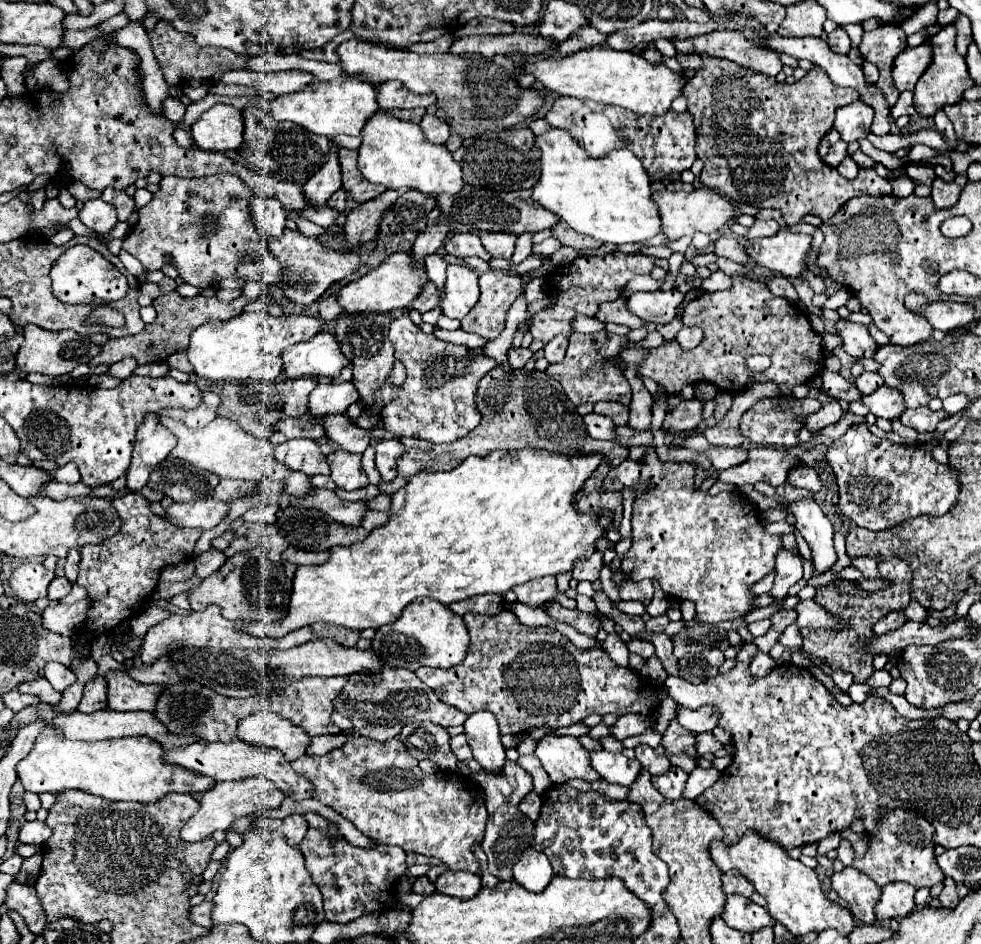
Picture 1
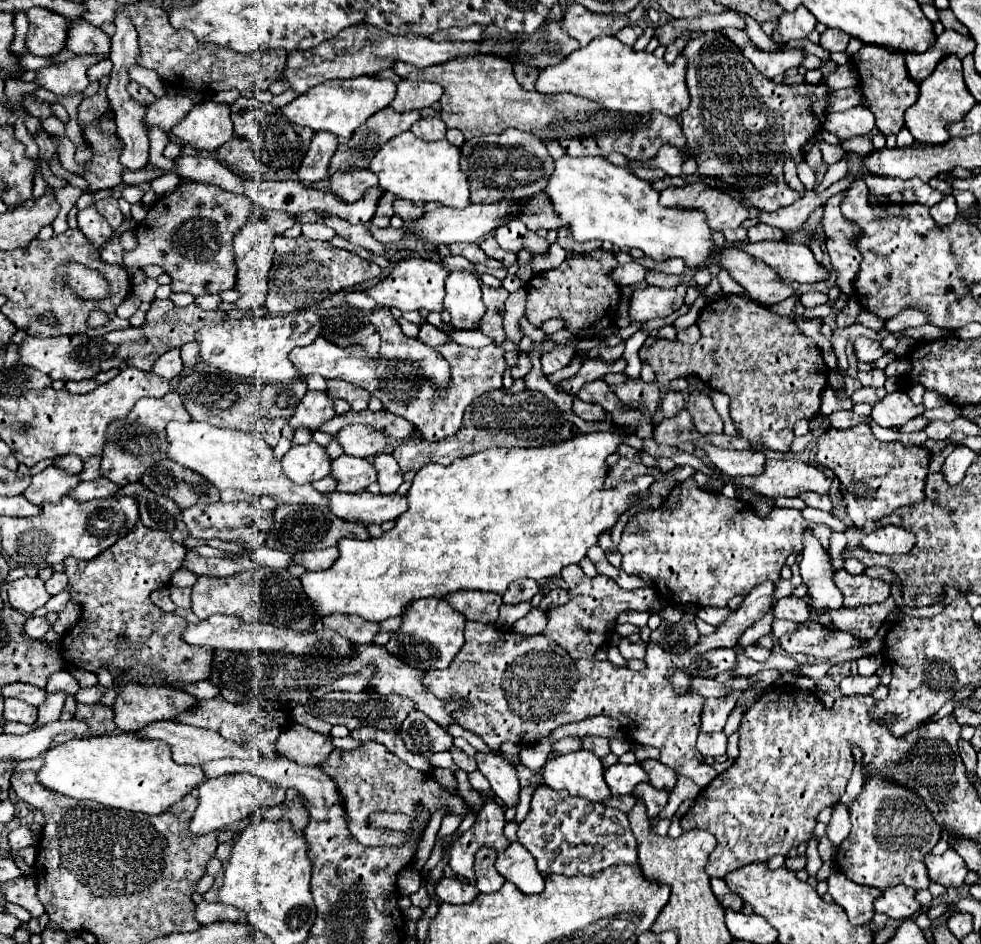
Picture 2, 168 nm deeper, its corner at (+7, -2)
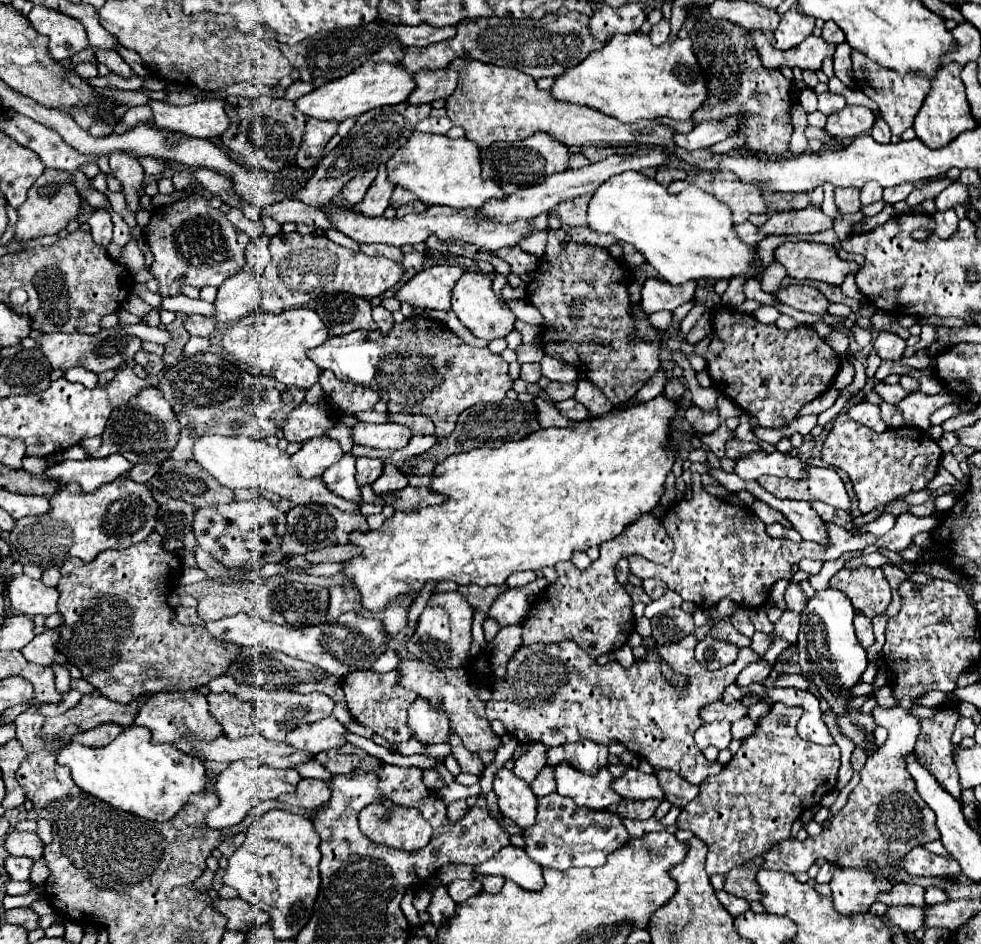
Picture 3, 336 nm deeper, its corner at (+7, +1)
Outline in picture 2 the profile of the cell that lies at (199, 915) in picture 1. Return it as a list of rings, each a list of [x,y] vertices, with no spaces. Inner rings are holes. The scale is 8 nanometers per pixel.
[[[200,902],[196,906],[196,920],[200,924],[212,924],[212,922],[246,922],[246,916],[234,908],[234,906],[222,906],[222,904],[210,904],[210,902]]]

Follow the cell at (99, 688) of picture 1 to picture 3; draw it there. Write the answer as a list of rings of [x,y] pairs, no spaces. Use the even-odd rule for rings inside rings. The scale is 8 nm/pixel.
[[[104,723],[104,725],[98,725],[96,729],[88,729],[88,731],[82,731],[82,733],[74,735],[72,741],[82,743],[82,745],[88,745],[88,747],[104,747],[104,745],[110,743],[114,737],[118,737],[122,729],[124,729],[122,725]]]

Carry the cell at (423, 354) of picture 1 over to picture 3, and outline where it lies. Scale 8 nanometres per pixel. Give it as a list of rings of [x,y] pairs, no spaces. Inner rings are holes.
[[[382,305],[372,307],[372,317],[378,323],[378,329],[382,331],[382,335],[388,335],[388,331],[394,327],[394,317],[390,311],[386,311]]]

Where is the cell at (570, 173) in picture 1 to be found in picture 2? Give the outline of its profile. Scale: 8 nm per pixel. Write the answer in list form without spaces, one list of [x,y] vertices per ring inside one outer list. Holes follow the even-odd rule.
[[[562,156],[554,162],[554,174],[544,192],[578,242],[594,238],[608,240],[618,248],[638,248],[646,258],[656,262],[682,258],[690,270],[706,266],[716,250],[712,230],[700,210],[662,206],[658,202],[658,192],[648,180],[606,162],[602,156]]]

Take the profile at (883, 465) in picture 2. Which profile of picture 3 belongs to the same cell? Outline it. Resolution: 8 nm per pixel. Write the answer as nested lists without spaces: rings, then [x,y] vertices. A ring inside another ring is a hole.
[[[844,413],[832,421],[832,429],[822,445],[822,461],[848,473],[858,497],[860,513],[870,513],[880,505],[924,489],[936,475],[940,455],[942,451],[938,443],[934,443],[932,437],[924,431],[914,431],[914,427],[900,427],[874,433],[870,427],[846,419]]]

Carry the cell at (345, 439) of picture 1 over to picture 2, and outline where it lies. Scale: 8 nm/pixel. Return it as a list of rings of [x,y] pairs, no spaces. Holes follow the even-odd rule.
[[[366,424],[346,426],[336,434],[336,438],[348,456],[358,458],[372,458],[376,454],[382,454],[388,446],[388,436]]]

